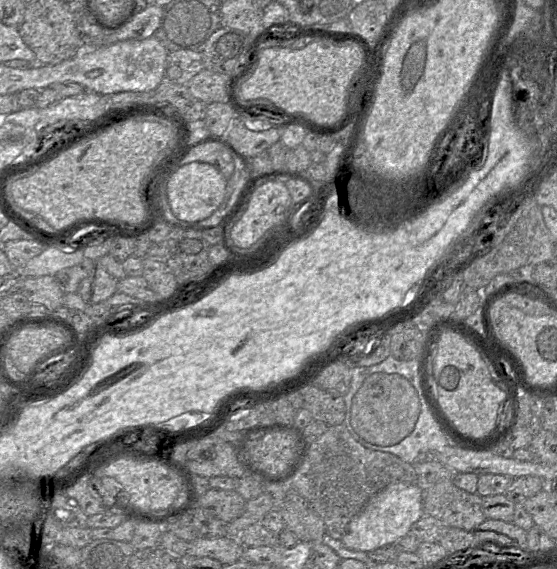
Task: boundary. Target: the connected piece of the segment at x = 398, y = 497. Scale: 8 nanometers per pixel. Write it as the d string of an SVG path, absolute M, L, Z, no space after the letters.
M393 483L369 499L363 510L348 524L341 542L349 550L367 553L392 545L405 537L409 534L411 526L423 516L425 515L422 508L422 487L416 483Z

